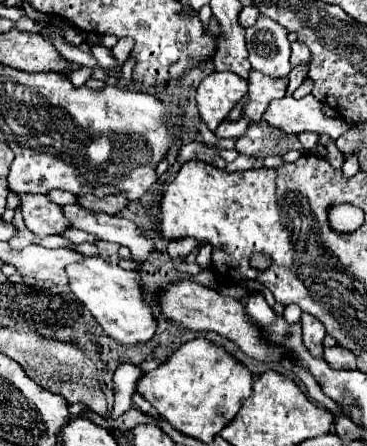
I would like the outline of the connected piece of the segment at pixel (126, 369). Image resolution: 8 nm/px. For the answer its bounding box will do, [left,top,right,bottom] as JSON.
[106,362,142,418]

